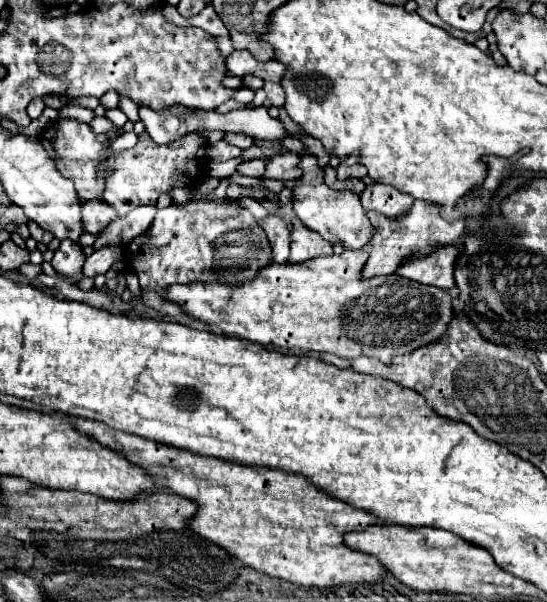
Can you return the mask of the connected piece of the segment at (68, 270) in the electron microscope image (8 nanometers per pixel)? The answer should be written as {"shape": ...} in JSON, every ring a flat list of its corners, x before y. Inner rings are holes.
{"shape":[[64,239,60,243,60,247,54,251,54,259,50,263,52,263,52,267,56,269,58,275,82,279,84,257,80,253,80,247,76,243,72,243,70,239]]}

